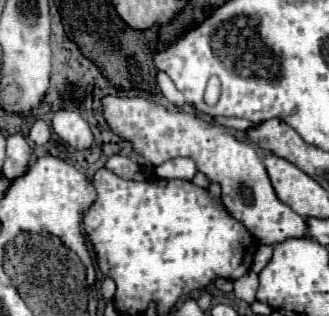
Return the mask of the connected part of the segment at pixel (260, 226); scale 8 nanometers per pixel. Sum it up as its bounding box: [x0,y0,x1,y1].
[101,96,305,244]

